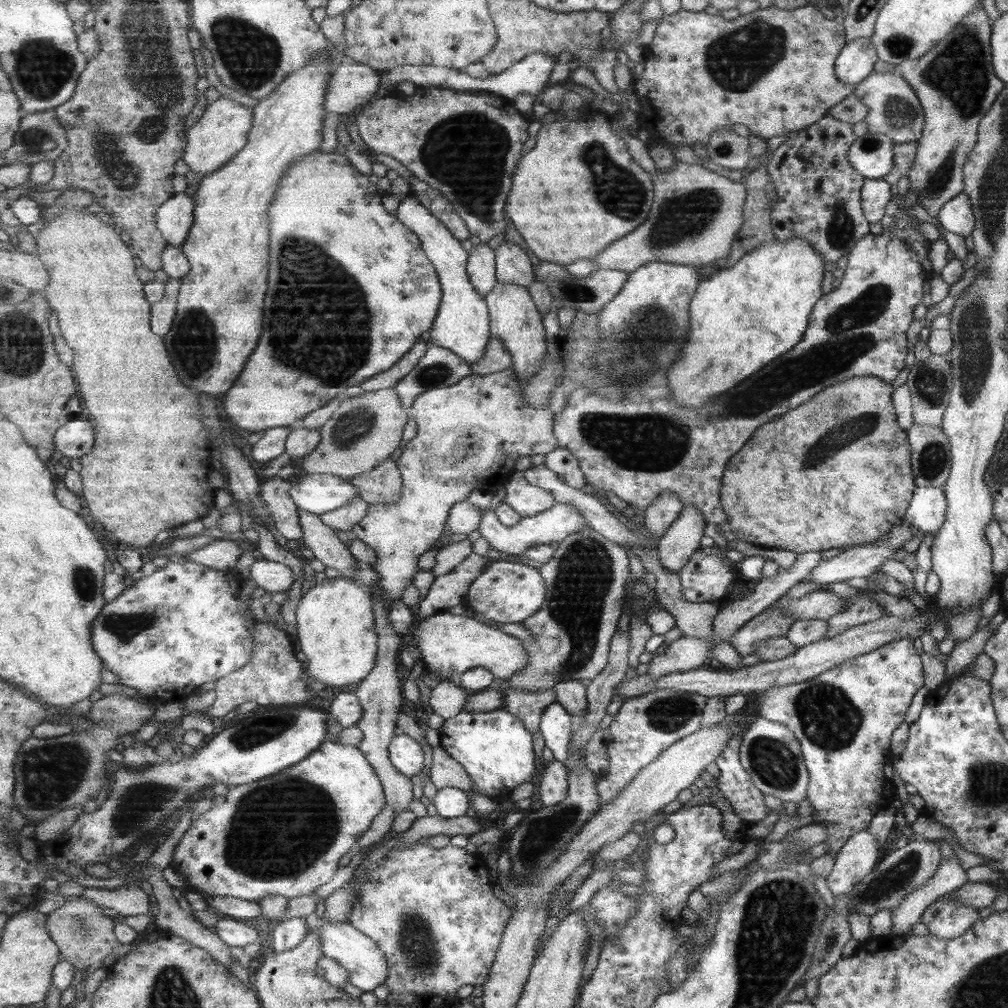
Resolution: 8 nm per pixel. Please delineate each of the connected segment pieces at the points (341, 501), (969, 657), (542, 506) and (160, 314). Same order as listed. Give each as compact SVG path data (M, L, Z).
M304 473L292 485L292 500L300 510L326 514L362 497L356 484L337 474Z
M984 622L970 639L953 644L954 649L948 655L948 661L945 663L946 678L960 675L968 664L974 662L979 654L984 653L984 646L992 634Z
M516 470L505 487L507 493L503 502L512 504L523 517L540 514L557 503L551 491L530 484L524 471Z
M170 278L166 283L166 296L164 300L153 305L152 328L160 336L165 337L174 326L174 321L179 313L179 296L183 280Z

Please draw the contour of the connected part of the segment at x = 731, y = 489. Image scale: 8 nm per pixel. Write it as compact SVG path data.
M856 375L818 393L812 395L808 401L804 402L792 410L788 410L780 417L766 423L753 433L751 440L744 444L740 452L732 457L727 462L727 468L724 469L723 486L722 486L722 503L724 511L730 518L728 522L731 526L731 531L744 542L749 542L754 546L775 548L782 550L790 550L796 554L804 552L824 552L830 548L843 548L846 546L857 547L860 545L868 545L874 543L882 534L887 534L892 530L893 526L904 519L905 512L908 510L910 500L912 500L913 492L916 490L916 483L914 483L914 475L911 469L911 452L910 443L907 437L907 432L900 427L895 414L892 402L892 384L882 381L882 379L872 375Z

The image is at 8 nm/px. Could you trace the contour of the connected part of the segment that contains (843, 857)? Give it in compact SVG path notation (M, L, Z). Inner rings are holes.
M860 830L848 838L836 854L830 875L825 878L834 898L849 894L856 883L874 870L878 850L878 840L868 830Z

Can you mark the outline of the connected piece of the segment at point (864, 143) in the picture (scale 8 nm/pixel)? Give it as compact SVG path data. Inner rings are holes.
M866 133L851 144L847 158L865 179L883 179L895 168L894 142L880 133Z

